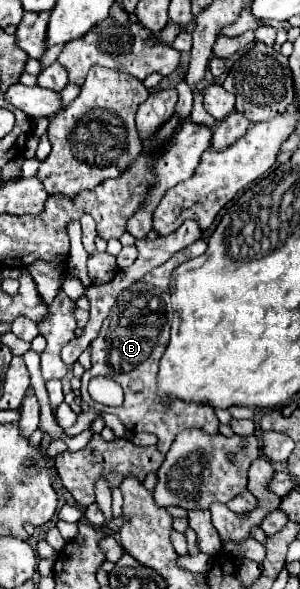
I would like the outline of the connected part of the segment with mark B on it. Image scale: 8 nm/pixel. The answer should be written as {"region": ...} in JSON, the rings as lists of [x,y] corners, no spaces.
{"region":[[[200,239],[200,241],[192,243],[192,245],[188,245],[186,249],[178,251],[176,255],[172,255],[166,263],[162,263],[162,265],[156,267],[156,269],[152,269],[152,271],[146,273],[140,281],[136,281],[130,289],[126,289],[126,291],[122,291],[122,293],[118,295],[116,305],[114,305],[114,309],[110,309],[110,315],[106,317],[100,335],[98,335],[98,337],[92,341],[92,345],[90,345],[90,347],[92,347],[92,369],[82,375],[82,401],[86,401],[86,403],[92,403],[92,401],[94,401],[90,399],[90,395],[88,395],[88,381],[90,381],[92,377],[104,375],[104,377],[110,377],[110,379],[114,379],[116,383],[122,385],[124,401],[120,407],[110,407],[110,409],[116,409],[116,411],[111,414],[116,414],[119,419],[122,415],[122,423],[123,419],[126,419],[126,427],[128,427],[130,431],[136,433],[154,433],[154,435],[158,437],[158,449],[160,449],[162,453],[166,453],[166,451],[170,449],[170,445],[174,443],[176,435],[182,433],[182,431],[186,431],[186,429],[200,429],[200,431],[206,431],[206,433],[210,433],[210,435],[220,435],[220,431],[218,431],[220,421],[218,421],[214,409],[210,409],[208,405],[194,405],[194,403],[192,403],[192,405],[190,405],[190,403],[186,405],[186,403],[180,403],[180,401],[162,401],[162,399],[158,397],[158,393],[156,393],[158,361],[160,361],[160,357],[162,357],[162,353],[164,353],[164,349],[166,349],[166,345],[168,345],[170,323],[172,323],[172,315],[174,315],[174,309],[172,309],[172,305],[170,305],[170,291],[168,291],[168,289],[170,289],[170,275],[172,275],[172,271],[174,271],[176,265],[180,265],[180,263],[184,263],[184,261],[188,261],[188,259],[194,259],[194,257],[202,255],[204,251],[206,251],[206,243]]]}

